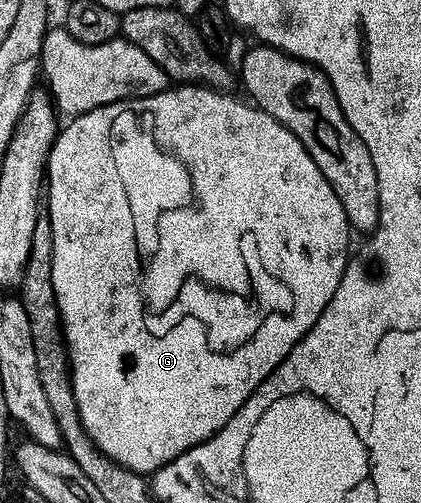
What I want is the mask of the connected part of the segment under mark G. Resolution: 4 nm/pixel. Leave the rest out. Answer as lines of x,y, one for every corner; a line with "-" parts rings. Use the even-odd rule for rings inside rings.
178,84
147,98
128,98
125,102
113,102
107,106
92,108
88,112
71,117
67,121
70,123
67,126
65,123
59,129
58,139
55,140
50,159
46,162
48,209
52,224
52,288
56,292
58,311
62,317
62,332
66,335
66,350
70,354
70,383
74,389
78,415
88,436
96,444
96,448
101,454
106,454
114,462
126,466
129,470
135,470
136,473
143,476
153,475
158,467
168,465
172,460
176,460
176,456
180,456
193,446
199,446
200,443
206,442
223,426
226,426
234,411
242,407
242,403
253,394
258,385
265,381
271,372
282,363
283,355
281,353
274,354
274,342
278,346
289,348
294,346
298,339
303,338
310,331
310,323
318,319
320,312
324,312
328,300
332,300
334,285
342,278
344,262
342,246
338,243
338,238
346,238
352,234
352,227
350,221
344,216
344,208
340,204
332,184
326,179
324,172
320,172
320,168
316,168
316,160
312,160
312,156
308,156
304,144
300,144
300,140
291,130
284,128
284,124
280,124
275,118
268,116
249,101
241,102
232,95
233,93
212,90
201,84

